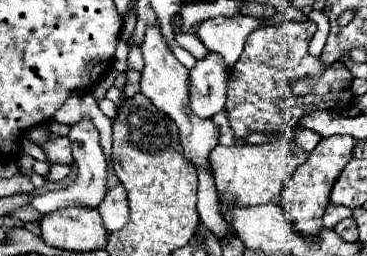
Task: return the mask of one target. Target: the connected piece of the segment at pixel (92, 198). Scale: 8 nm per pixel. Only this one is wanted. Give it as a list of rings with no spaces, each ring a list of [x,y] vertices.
[[[83,118],[75,124],[71,124],[71,130],[69,130],[69,140],[71,140],[71,148],[73,148],[73,158],[75,158],[75,164],[79,164],[79,174],[75,178],[75,182],[71,186],[67,186],[65,190],[59,190],[59,192],[47,192],[43,196],[37,196],[31,204],[41,212],[41,214],[49,214],[49,212],[55,212],[55,210],[61,210],[61,208],[69,208],[69,206],[79,206],[79,208],[91,208],[91,210],[97,210],[99,204],[103,202],[105,198],[105,192],[107,192],[107,162],[105,162],[105,154],[103,154],[103,148],[101,148],[101,142],[99,142],[99,132],[97,128],[93,126],[93,122],[89,118]]]

